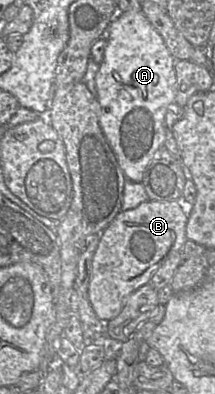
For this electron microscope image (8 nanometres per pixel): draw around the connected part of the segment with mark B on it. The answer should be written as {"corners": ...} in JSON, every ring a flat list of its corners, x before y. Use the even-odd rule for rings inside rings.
{"corners":[[182,197,178,200,161,202,148,200,130,210,121,210,101,233,92,259,91,276,88,286,88,299,96,316,101,321,114,319,121,312,131,293,150,282,154,272,170,254,180,252,187,241,186,225,188,206]]}

